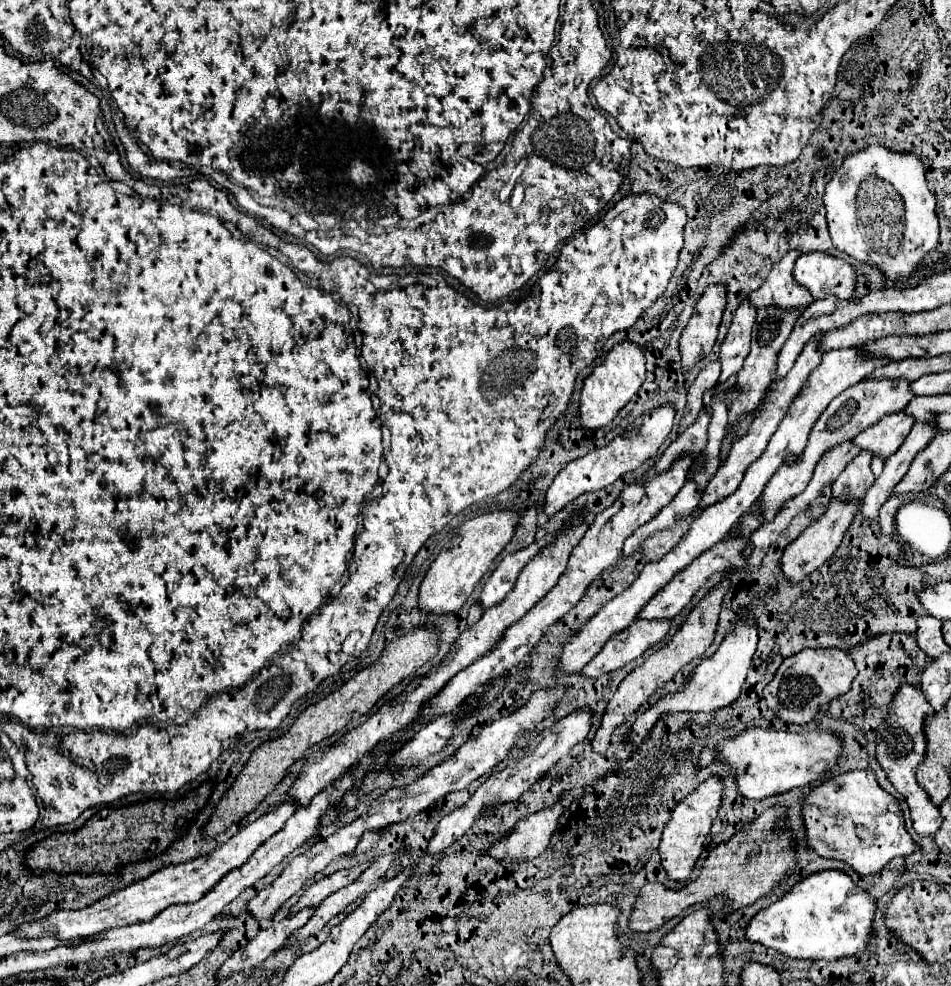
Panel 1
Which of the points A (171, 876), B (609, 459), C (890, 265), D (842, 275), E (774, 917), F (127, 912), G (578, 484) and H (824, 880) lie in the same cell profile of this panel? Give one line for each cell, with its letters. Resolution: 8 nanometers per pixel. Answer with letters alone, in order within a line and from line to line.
A F
B G
C
D
E H

